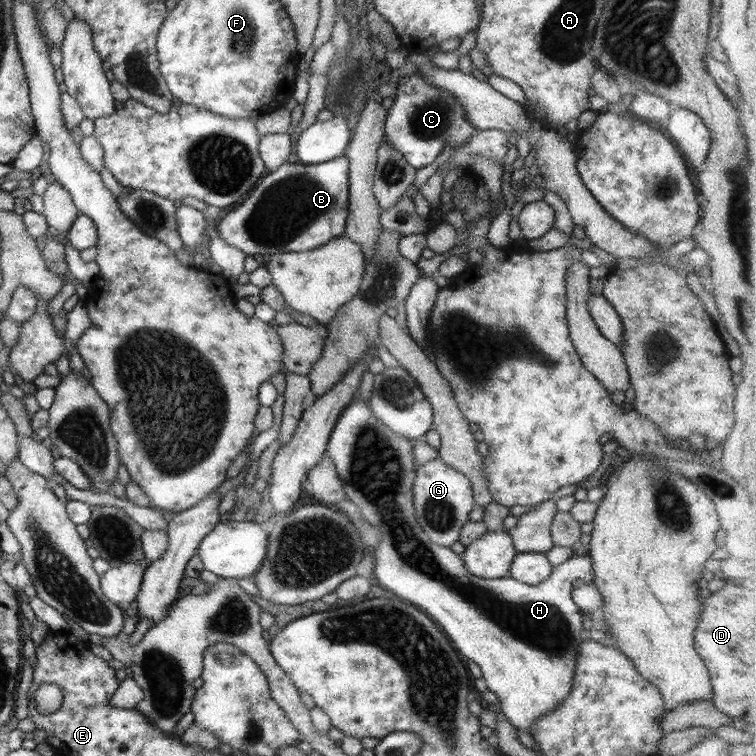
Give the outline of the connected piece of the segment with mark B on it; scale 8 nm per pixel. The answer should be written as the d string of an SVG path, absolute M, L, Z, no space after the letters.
M344 155L313 166L285 162L261 178L240 205L217 220L215 230L245 256L313 250L343 235L347 202L348 162Z

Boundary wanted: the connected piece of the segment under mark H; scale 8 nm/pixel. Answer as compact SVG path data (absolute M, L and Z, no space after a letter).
M357 397L341 412L340 418L335 422L333 428L328 437L326 455L331 458L333 462L333 468L337 473L339 479L345 489L345 497L359 509L363 520L371 526L377 526L379 531L379 543L375 548L372 548L373 562L375 562L375 568L373 568L374 577L379 580L379 584L387 590L393 590L397 596L401 596L403 600L411 602L411 604L417 604L417 608L421 612L425 612L443 632L445 636L451 640L453 648L465 656L467 660L475 662L479 666L482 679L486 684L487 690L492 692L497 698L497 704L500 705L500 712L505 715L505 718L513 725L516 729L520 729L521 732L529 732L529 726L543 714L551 712L557 708L557 704L569 694L571 690L571 680L573 680L573 670L575 670L577 650L579 644L585 638L585 633L581 628L581 620L583 612L577 608L577 605L571 600L571 590L575 585L578 584L589 584L593 582L593 569L591 566L591 559L589 556L577 556L573 554L563 563L552 567L550 575L537 585L529 585L517 581L509 577L501 577L499 580L483 580L469 574L465 570L461 555L457 555L449 549L449 547L437 546L433 544L429 537L423 532L421 526L417 525L414 511L413 511L413 479L415 479L415 468L414 460L411 455L411 442L408 439L397 437L393 435L391 430L387 426L383 425L378 419L375 419L368 408L367 403L361 403Z

